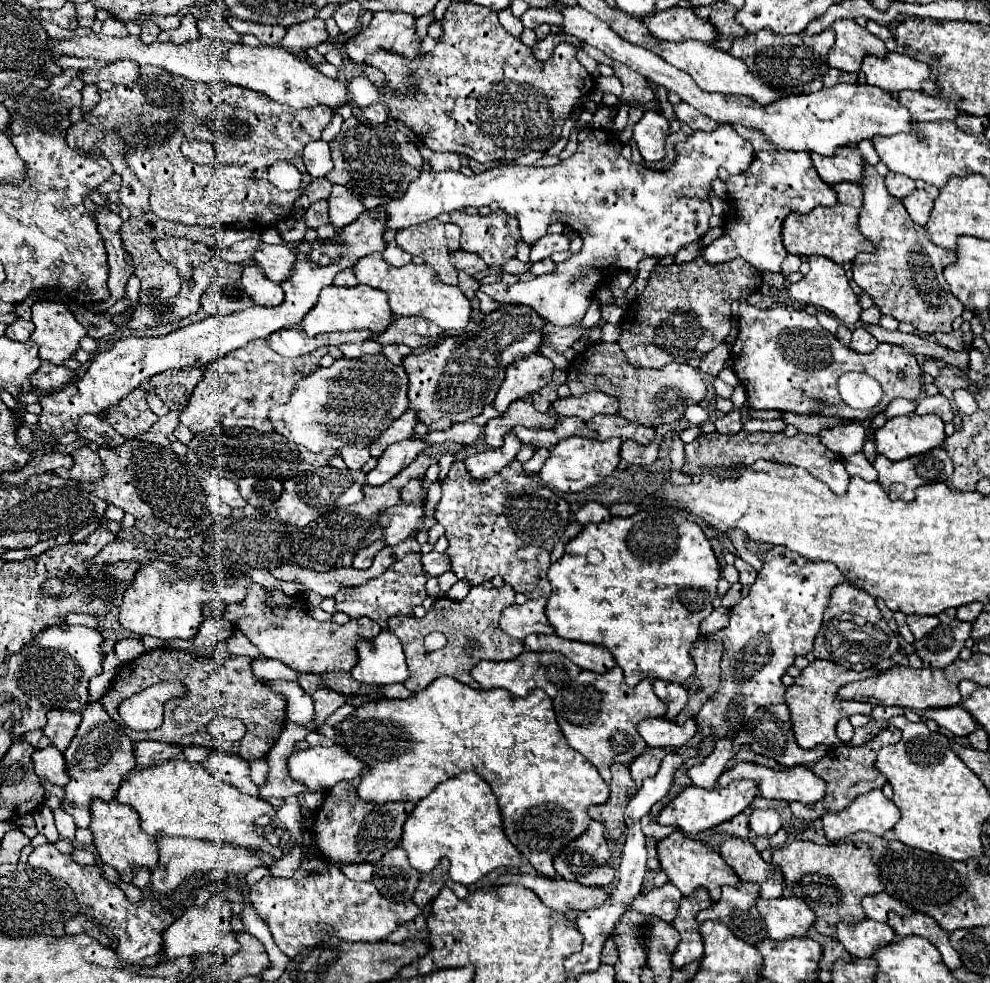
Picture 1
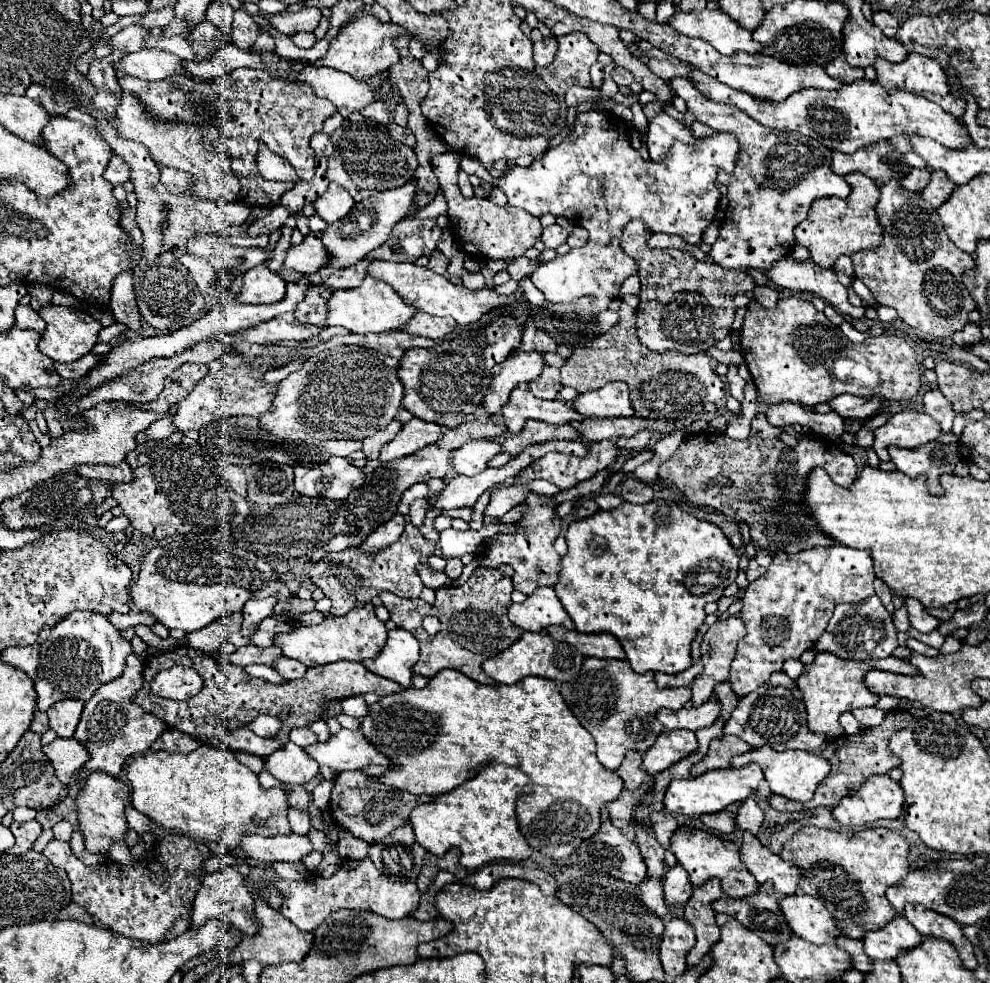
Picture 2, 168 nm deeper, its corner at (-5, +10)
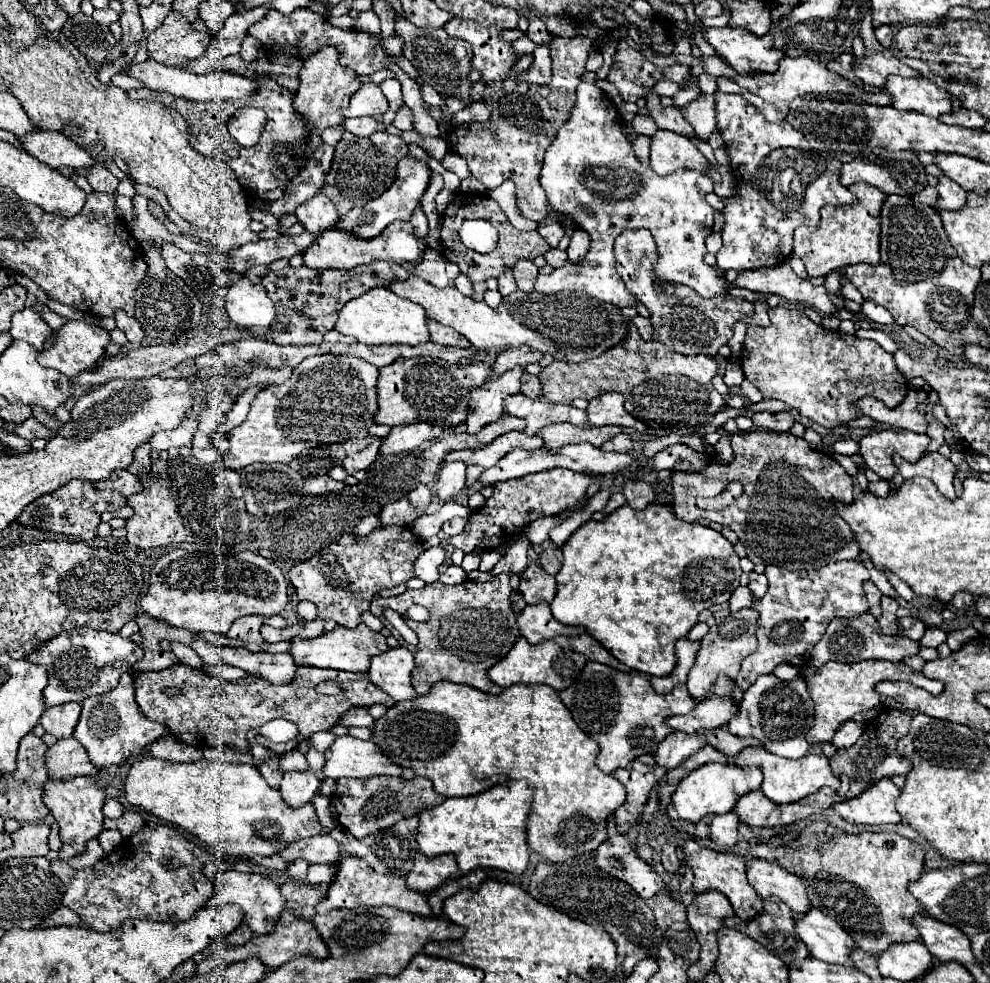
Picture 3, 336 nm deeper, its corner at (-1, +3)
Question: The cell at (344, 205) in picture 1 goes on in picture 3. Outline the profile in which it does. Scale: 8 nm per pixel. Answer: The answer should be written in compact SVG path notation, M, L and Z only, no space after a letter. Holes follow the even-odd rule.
M321 192L303 202L299 210L295 210L295 216L311 234L321 234L339 222L339 212L335 204Z

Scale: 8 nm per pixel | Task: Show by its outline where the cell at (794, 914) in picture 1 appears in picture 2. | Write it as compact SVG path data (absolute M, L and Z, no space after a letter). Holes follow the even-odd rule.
M789 895L783 897L779 905L793 933L809 943L835 945L835 939L841 935L835 917L811 895Z

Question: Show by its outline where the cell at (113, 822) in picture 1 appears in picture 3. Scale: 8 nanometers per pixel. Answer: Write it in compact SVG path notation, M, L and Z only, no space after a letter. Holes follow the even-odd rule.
M75 776L67 782L47 780L43 802L49 806L53 818L61 828L61 840L71 844L77 854L83 854L87 842L97 838L103 832L103 804L105 804L105 788L93 776Z

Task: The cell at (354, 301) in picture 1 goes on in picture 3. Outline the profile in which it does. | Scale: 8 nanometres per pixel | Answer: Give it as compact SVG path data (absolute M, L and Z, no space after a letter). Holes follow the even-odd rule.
M373 288L359 298L349 300L341 310L337 310L335 330L353 336L361 344L411 344L417 346L429 340L427 318L423 306L403 300L389 288Z

